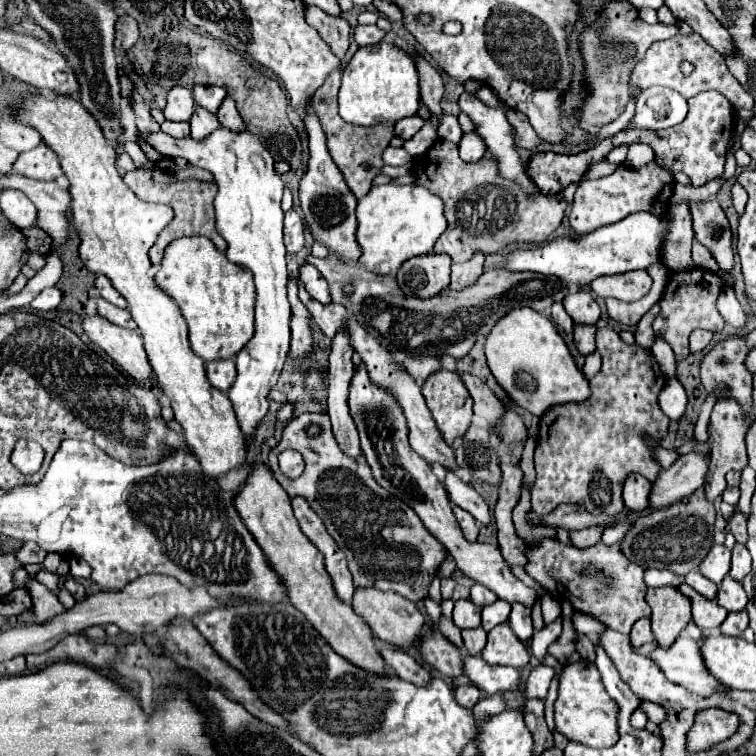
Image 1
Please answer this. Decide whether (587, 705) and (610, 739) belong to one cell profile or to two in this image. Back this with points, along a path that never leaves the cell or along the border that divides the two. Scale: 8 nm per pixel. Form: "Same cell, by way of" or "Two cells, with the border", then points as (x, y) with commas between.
Same cell, by way of (587, 722)

